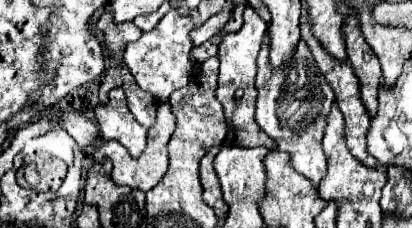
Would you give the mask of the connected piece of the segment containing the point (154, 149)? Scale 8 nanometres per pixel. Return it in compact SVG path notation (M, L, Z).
M162 102L158 106L158 110L156 110L156 124L152 128L148 128L148 146L146 146L146 150L138 158L130 158L130 154L126 152L126 148L120 146L118 142L102 142L96 148L94 158L98 162L104 160L104 158L112 160L112 164L114 164L114 168L112 168L112 180L114 180L114 184L130 186L130 188L148 192L150 188L154 188L154 184L160 182L160 178L168 170L168 150L166 150L166 144L168 144L172 132L174 132L174 116L170 112L170 104Z

